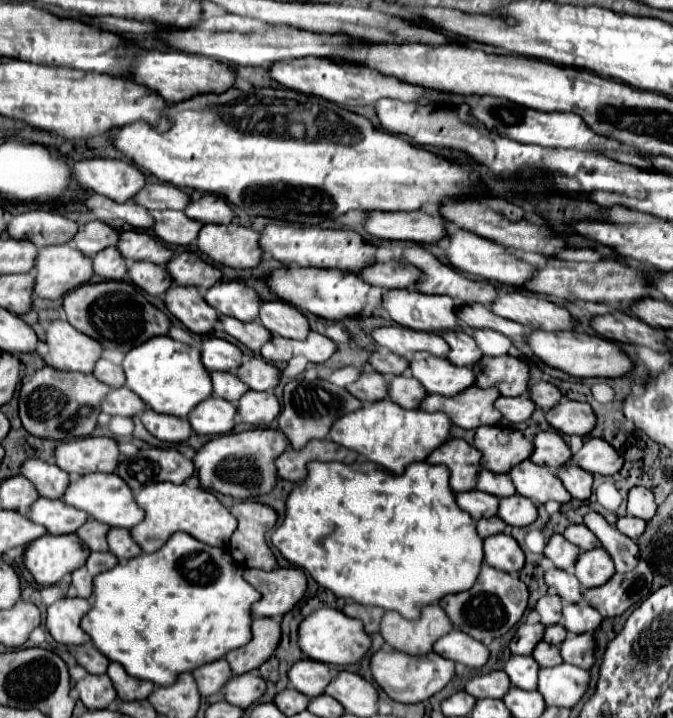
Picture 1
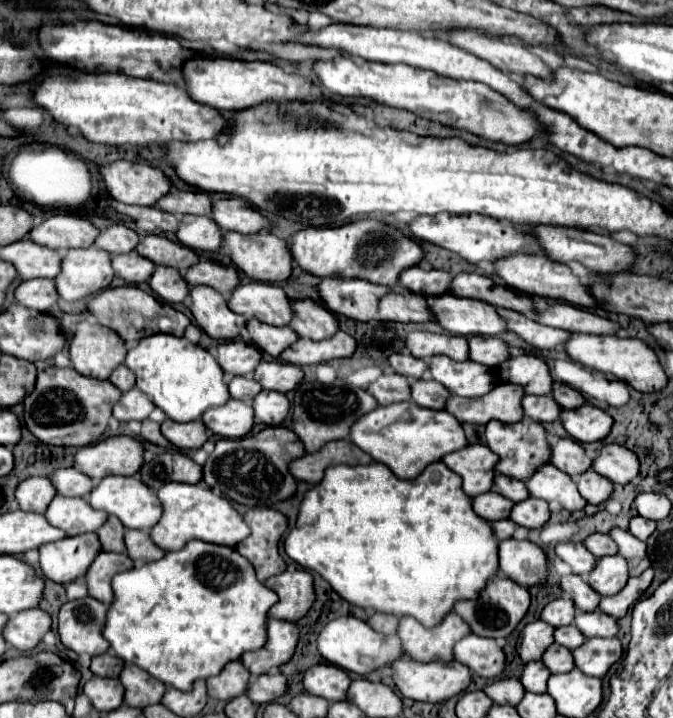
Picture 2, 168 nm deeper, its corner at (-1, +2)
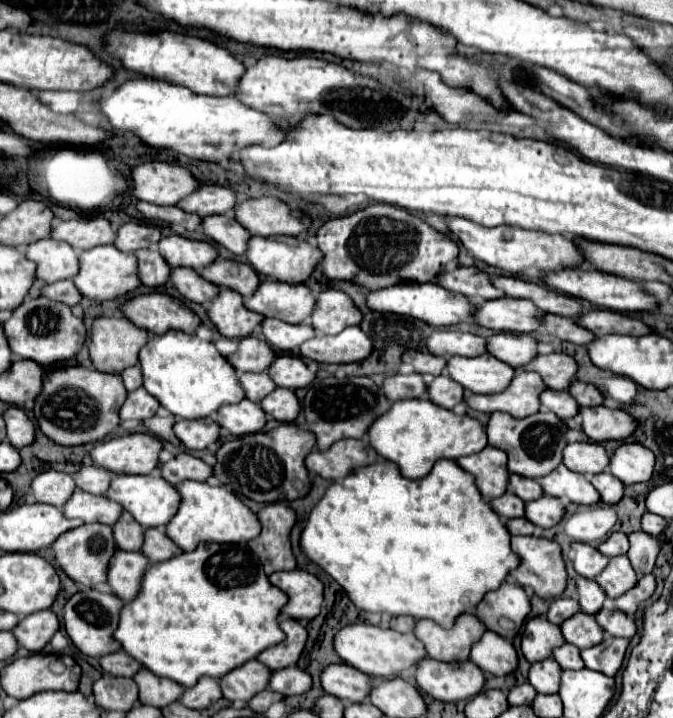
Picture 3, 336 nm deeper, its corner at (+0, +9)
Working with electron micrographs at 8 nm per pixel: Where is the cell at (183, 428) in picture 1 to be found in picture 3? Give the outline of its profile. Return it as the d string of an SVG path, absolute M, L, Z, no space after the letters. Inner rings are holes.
M180 418L174 424L174 432L182 440L182 444L190 450L206 450L220 438L220 426L212 418L200 418L200 420Z

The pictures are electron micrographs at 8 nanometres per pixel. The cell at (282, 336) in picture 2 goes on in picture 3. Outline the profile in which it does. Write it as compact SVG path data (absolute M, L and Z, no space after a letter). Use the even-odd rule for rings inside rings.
M266 318L262 322L262 334L266 342L270 342L278 350L290 350L296 352L304 340L310 340L316 336L314 328L310 324L286 324L274 318Z

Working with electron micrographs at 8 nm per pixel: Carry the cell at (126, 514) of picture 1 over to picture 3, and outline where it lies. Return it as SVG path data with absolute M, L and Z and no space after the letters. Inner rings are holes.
M118 474L112 484L110 490L106 492L106 496L118 504L124 506L124 510L128 510L136 522L144 528L156 528L156 526L164 526L168 524L168 520L172 520L172 516L176 514L176 508L180 508L180 492L168 484L164 478L156 478L156 476L147 475L128 475Z

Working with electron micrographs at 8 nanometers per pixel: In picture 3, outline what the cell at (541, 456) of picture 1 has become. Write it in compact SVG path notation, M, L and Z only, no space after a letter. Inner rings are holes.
M572 442L564 448L564 466L580 474L600 474L608 468L610 458L604 446L596 442Z

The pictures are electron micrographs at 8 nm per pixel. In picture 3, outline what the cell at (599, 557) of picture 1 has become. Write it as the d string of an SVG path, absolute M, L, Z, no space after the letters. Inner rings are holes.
M628 556L610 558L608 568L596 578L596 582L602 586L602 590L612 600L618 598L618 596L622 596L630 588L634 588L636 586L636 580L638 580L638 576L636 576L634 568L630 566Z

